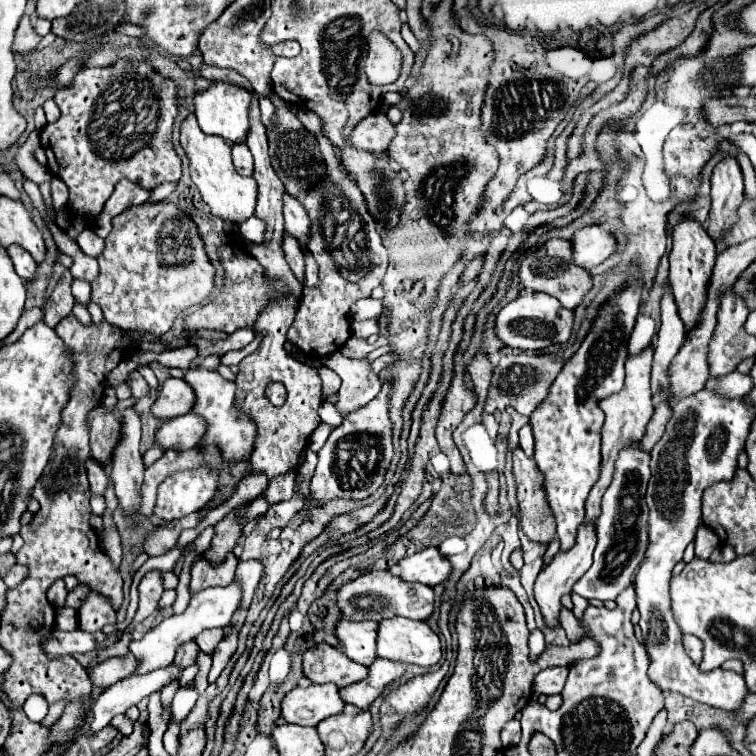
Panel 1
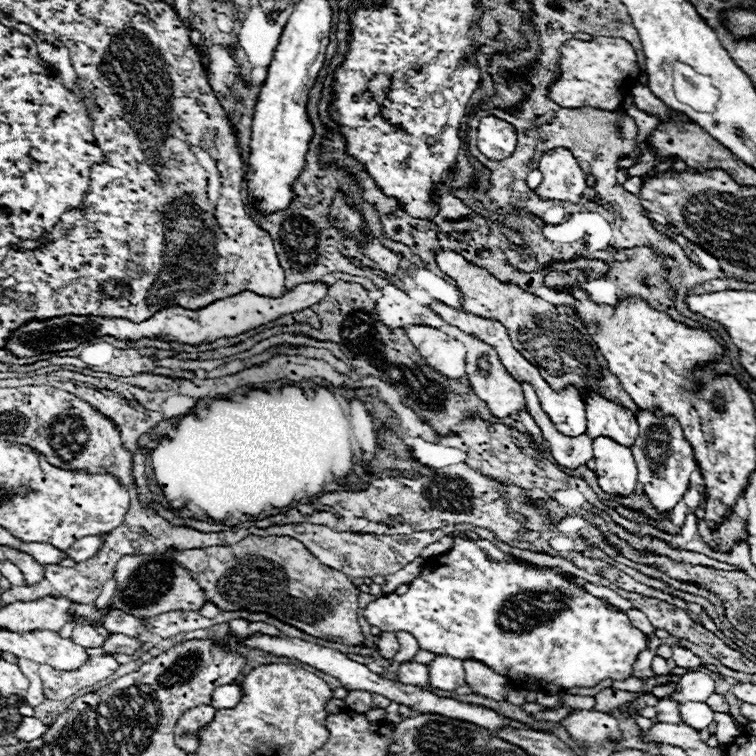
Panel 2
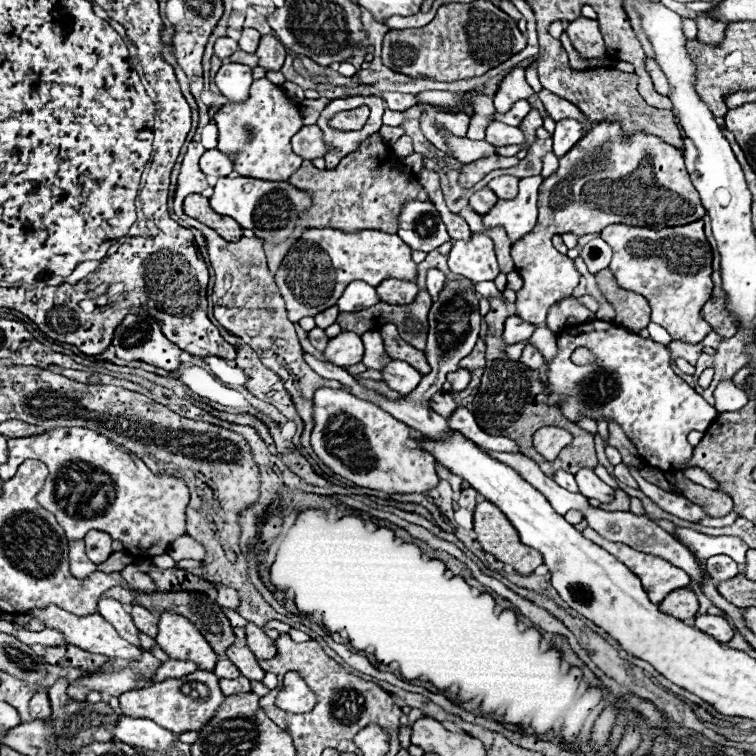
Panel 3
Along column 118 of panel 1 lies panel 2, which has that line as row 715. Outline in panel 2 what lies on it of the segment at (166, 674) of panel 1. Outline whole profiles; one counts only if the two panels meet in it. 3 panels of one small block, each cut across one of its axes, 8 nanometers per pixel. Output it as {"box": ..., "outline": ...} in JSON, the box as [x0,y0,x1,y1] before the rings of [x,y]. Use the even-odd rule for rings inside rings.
{"box":[680,702,714,732],"outline":[[[686,702],[680,706],[680,714],[682,714],[682,722],[698,732],[710,728],[714,720],[714,712],[704,702]]]}

